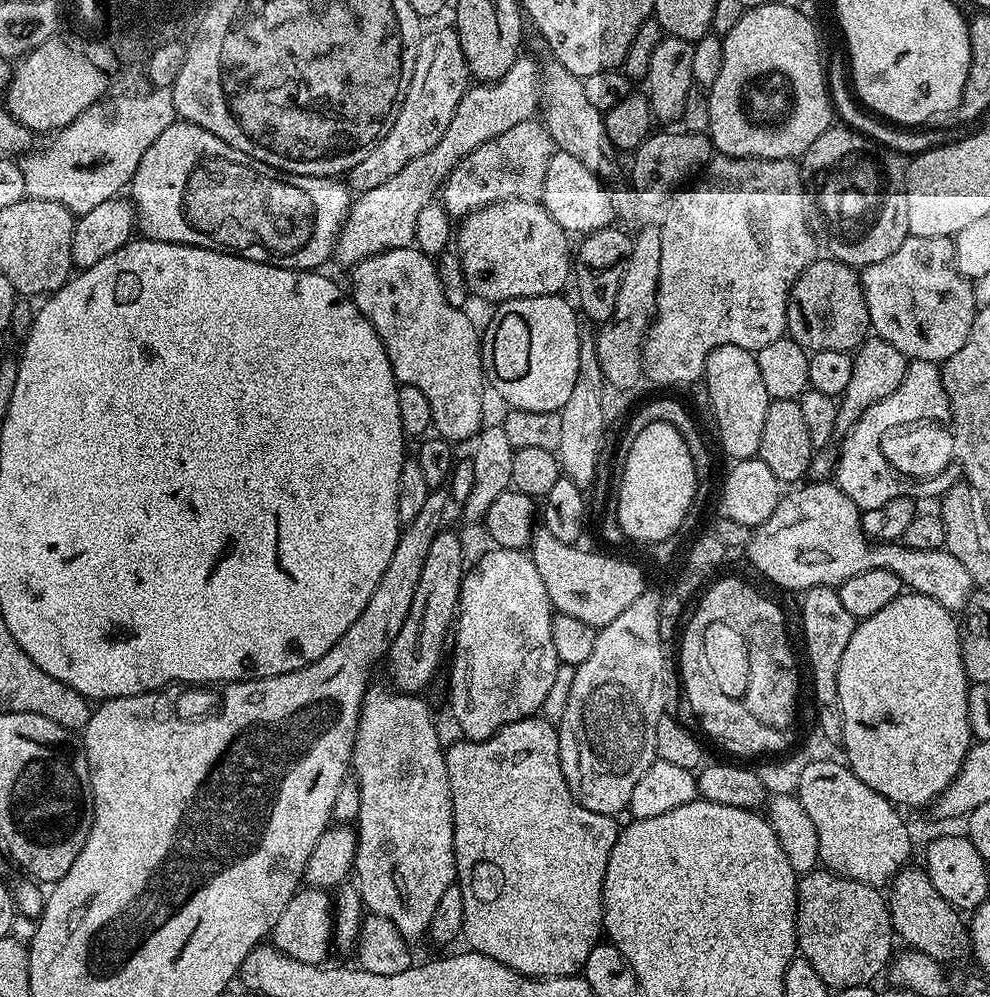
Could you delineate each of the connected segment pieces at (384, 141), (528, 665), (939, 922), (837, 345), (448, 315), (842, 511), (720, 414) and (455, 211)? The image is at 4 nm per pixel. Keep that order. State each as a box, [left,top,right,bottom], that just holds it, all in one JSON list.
[[346,27,470,193],[450,546,561,740],[887,866,972,965],[786,258,870,354],[350,246,486,442],[746,481,974,613],[702,346,769,461],[442,118,553,217]]

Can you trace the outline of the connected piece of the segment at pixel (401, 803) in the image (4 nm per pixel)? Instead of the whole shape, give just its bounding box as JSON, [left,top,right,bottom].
[350,683,457,942]

